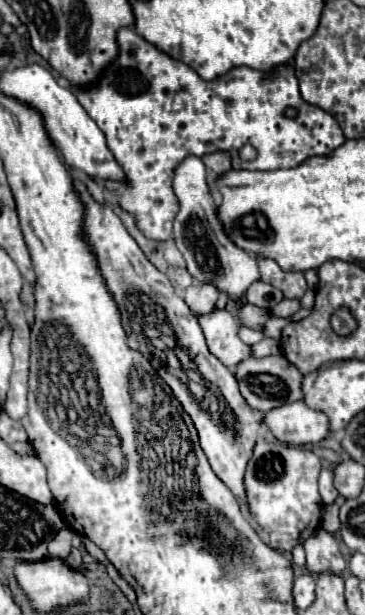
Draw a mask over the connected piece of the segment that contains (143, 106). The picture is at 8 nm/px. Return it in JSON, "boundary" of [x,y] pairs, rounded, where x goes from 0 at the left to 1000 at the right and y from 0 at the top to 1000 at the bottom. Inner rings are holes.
{"boundary":[[[337,44],[321,50],[321,73],[321,96],[310,96],[304,106],[282,112],[266,132],[244,141],[195,138],[195,148],[205,151],[211,164],[233,174],[244,190],[288,216],[299,246],[342,278],[342,294],[282,294],[282,304],[326,327],[337,343],[370,353],[375,372],[403,389],[452,392],[468,385],[474,353],[490,340],[485,320],[468,304],[474,275],[512,252],[556,255],[584,246],[627,246],[638,255],[638,275],[764,275],[819,268],[825,262],[836,262],[836,255],[907,249],[912,242],[945,233],[940,213],[918,190],[830,164],[803,102],[759,106],[732,119],[682,109],[644,109],[584,132],[556,132],[529,112],[518,112],[518,106],[468,96],[425,73],[408,73],[359,44]],[[797,171],[819,177],[819,187],[808,193],[781,190],[781,177]],[[677,233],[693,236],[710,249],[699,262],[655,259],[655,242]]]}

